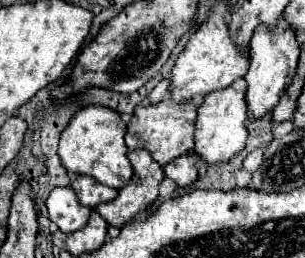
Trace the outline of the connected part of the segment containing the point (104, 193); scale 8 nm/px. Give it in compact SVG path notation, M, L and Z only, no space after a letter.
M79 175L73 183L71 183L73 191L77 193L77 199L81 201L81 205L89 205L89 207L97 207L105 201L113 201L113 197L117 197L117 191L97 183L93 177L87 175Z

